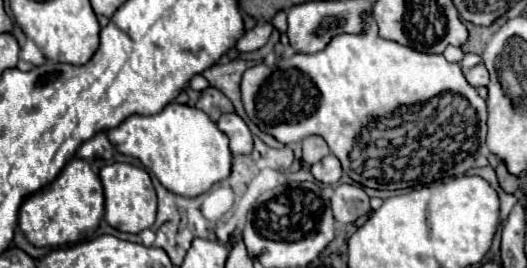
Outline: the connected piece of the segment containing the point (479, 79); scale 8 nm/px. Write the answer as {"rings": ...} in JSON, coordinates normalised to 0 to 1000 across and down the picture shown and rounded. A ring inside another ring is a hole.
{"rings":[[[905,239],[901,254],[894,254],[886,276],[882,276],[886,306],[898,321],[898,328],[909,328],[909,321],[924,321],[928,306],[928,269],[917,239]]]}

